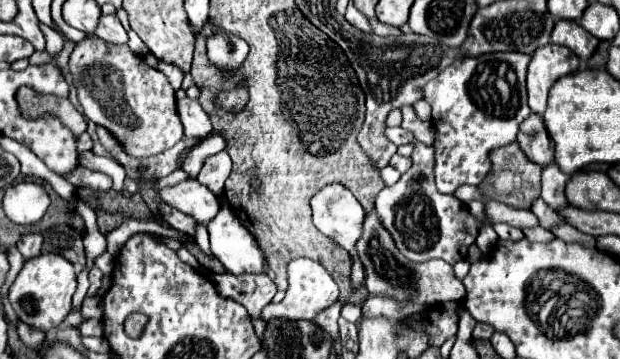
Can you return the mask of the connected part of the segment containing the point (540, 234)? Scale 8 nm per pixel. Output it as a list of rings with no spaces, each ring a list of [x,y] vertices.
[[[541,225],[527,227],[527,229],[523,229],[523,233],[525,233],[525,237],[527,237],[529,241],[549,241],[549,239],[553,237],[553,233],[549,233],[547,229],[543,229]]]

